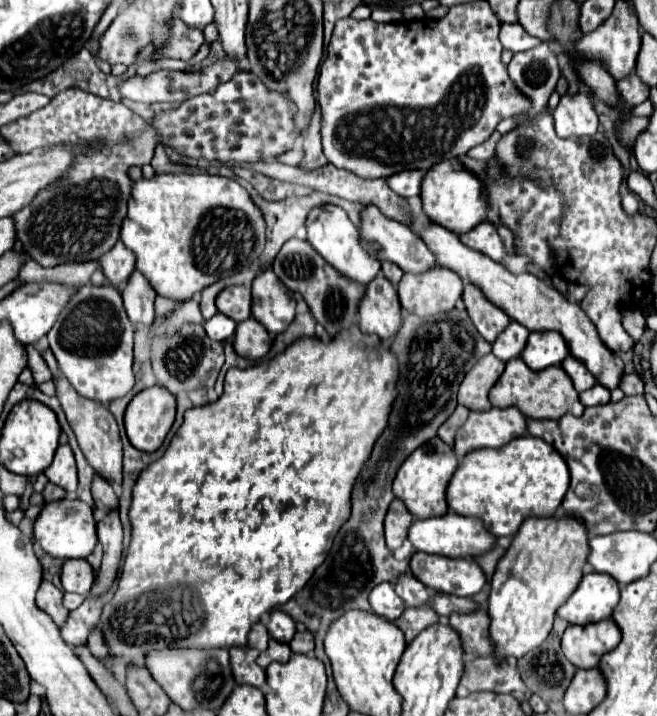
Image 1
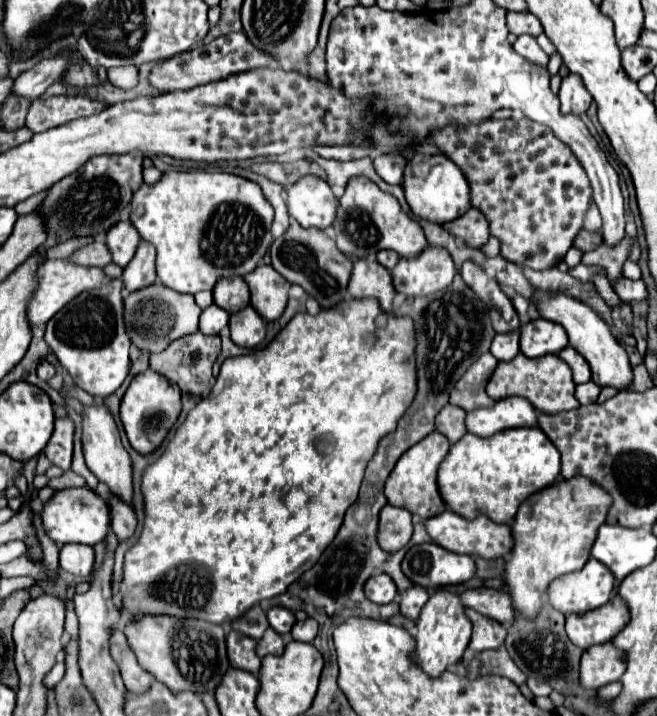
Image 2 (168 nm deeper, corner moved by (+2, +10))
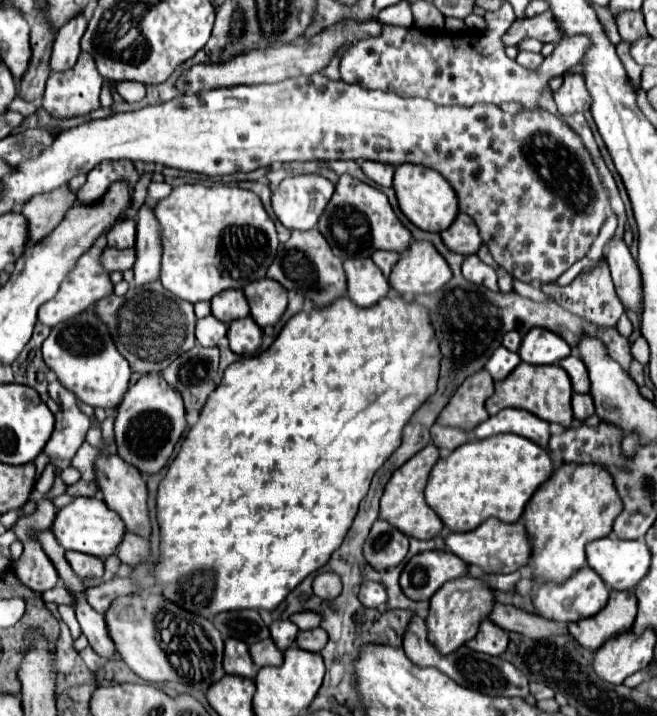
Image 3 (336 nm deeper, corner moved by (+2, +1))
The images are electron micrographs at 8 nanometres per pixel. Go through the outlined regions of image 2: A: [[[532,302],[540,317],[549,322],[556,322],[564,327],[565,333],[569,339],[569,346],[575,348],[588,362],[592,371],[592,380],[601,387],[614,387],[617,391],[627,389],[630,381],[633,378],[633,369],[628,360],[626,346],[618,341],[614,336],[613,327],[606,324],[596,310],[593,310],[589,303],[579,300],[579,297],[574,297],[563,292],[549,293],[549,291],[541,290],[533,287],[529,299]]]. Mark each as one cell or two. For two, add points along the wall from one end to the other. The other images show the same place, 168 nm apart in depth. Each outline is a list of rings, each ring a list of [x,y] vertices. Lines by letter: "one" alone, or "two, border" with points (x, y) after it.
A: one

